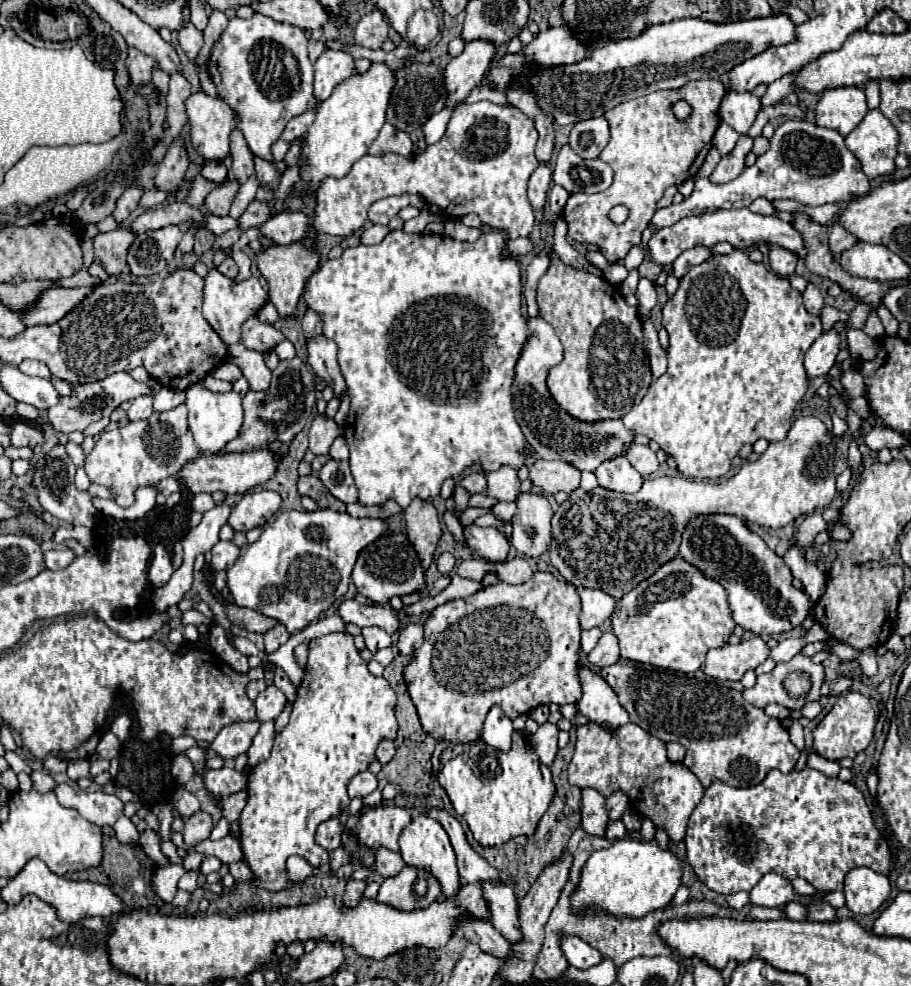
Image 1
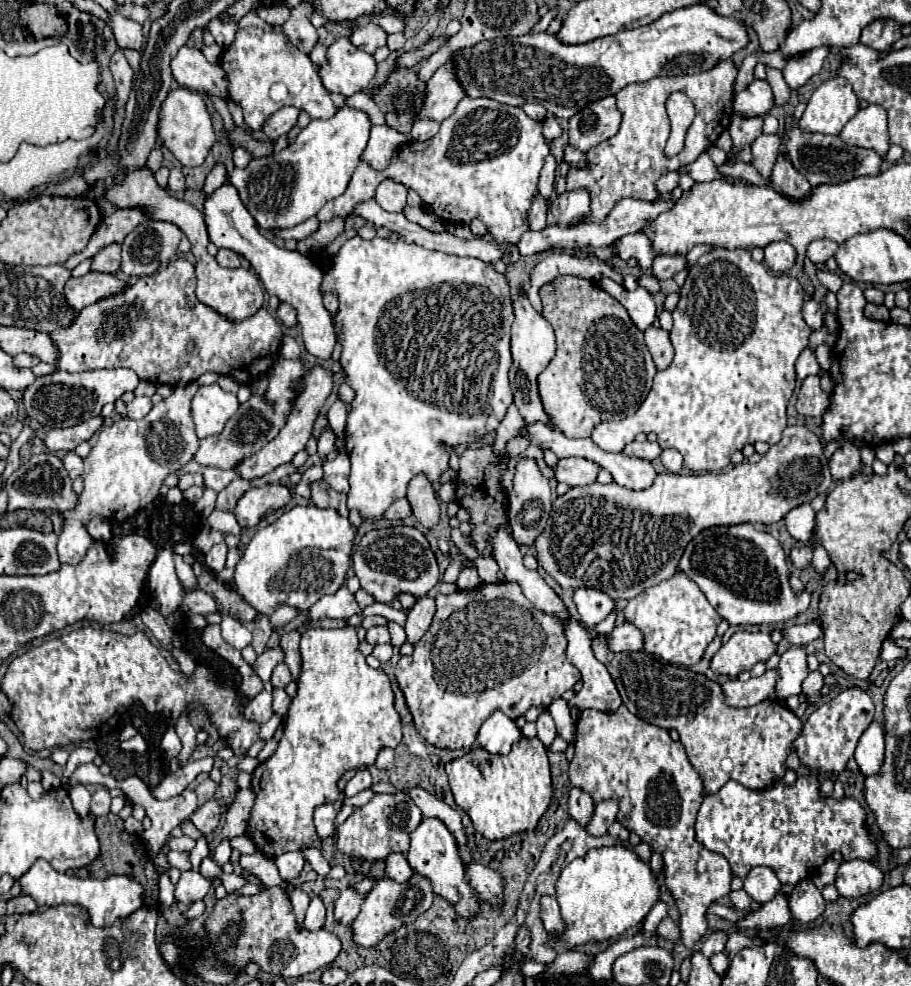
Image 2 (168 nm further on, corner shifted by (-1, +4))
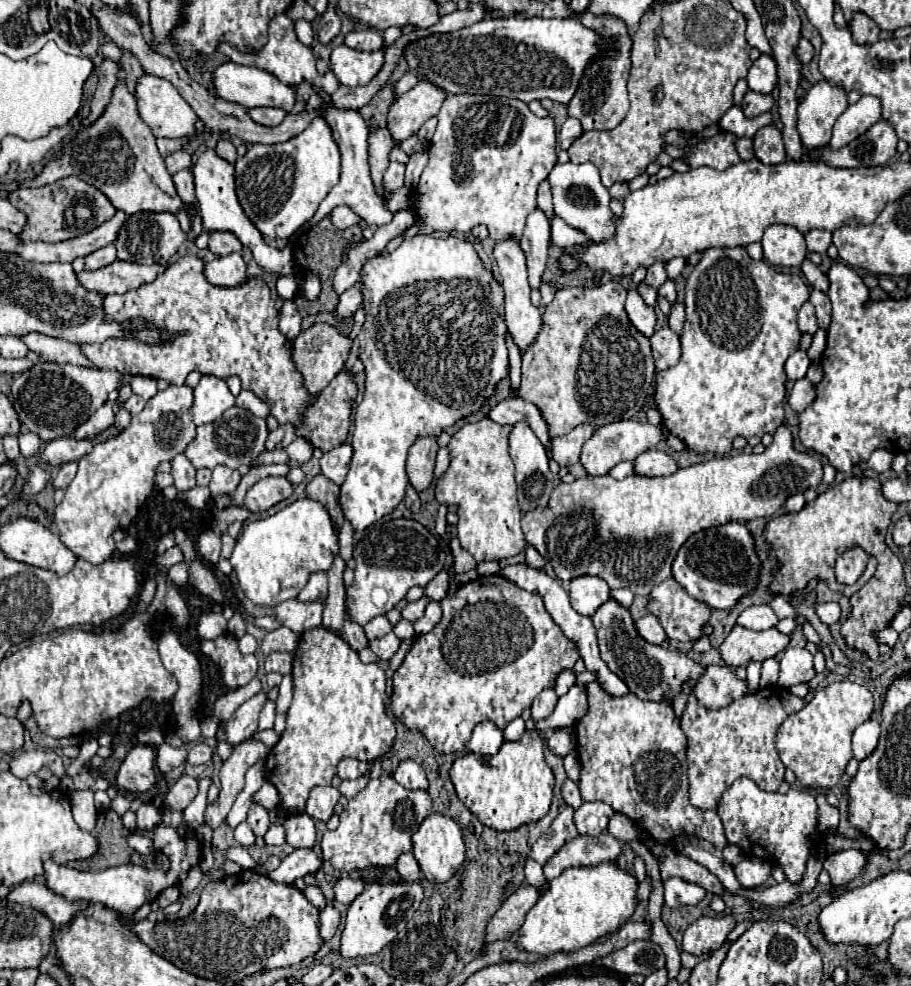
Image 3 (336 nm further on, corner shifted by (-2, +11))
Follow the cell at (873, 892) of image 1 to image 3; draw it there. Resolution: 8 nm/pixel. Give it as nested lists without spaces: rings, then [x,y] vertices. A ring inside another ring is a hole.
[[[858,849],[832,853],[824,861],[824,869],[830,873],[832,885],[846,885],[846,883],[850,883],[856,875],[860,875],[864,865],[866,865],[866,859],[864,859],[862,851],[858,851]]]

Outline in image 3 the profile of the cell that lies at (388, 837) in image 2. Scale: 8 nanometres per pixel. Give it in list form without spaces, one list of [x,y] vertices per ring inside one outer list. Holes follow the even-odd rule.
[[[392,775],[372,777],[368,785],[348,799],[334,831],[326,831],[320,839],[324,859],[344,873],[366,867],[390,867],[402,853],[412,851],[412,835],[420,823],[432,813],[432,797],[424,789],[404,789]]]

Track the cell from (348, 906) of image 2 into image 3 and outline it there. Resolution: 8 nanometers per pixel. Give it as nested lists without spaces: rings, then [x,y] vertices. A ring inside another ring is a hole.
[[[326,905],[326,909],[320,913],[320,937],[324,941],[330,941],[338,925],[340,925],[340,913],[332,905]]]

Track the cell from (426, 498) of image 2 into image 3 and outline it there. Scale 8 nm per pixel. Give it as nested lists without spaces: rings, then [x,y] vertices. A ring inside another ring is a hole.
[[[418,437],[410,447],[406,471],[416,491],[424,491],[432,483],[436,453],[438,453],[438,443],[434,437]]]

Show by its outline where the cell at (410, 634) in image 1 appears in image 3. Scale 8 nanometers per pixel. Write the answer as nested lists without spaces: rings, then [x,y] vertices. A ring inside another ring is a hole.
[[[442,569],[442,571],[424,587],[424,593],[426,593],[432,601],[442,601],[442,599],[446,597],[446,591],[448,591],[448,581],[450,581],[448,569]]]

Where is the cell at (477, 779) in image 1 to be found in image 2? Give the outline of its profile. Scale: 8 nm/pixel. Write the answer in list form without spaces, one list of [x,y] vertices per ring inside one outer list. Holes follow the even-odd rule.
[[[521,738],[507,756],[473,748],[469,754],[451,760],[445,770],[457,806],[469,814],[475,830],[487,840],[535,830],[553,796],[547,750],[537,738]]]

